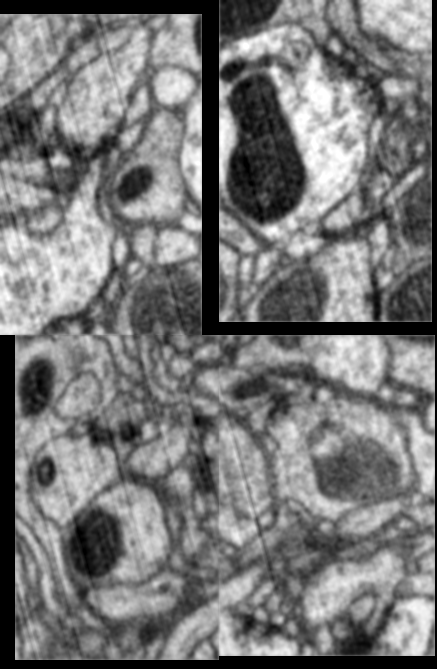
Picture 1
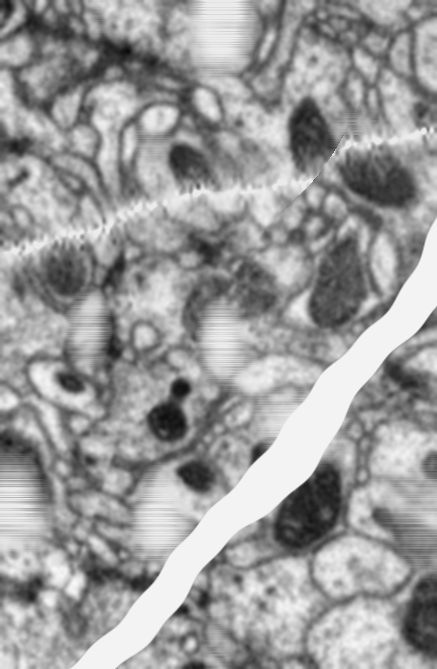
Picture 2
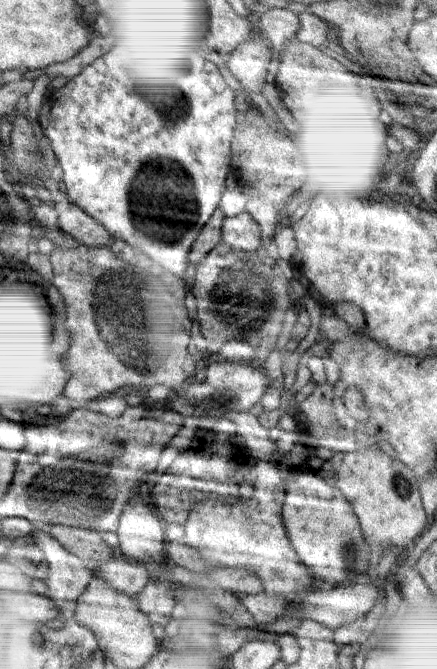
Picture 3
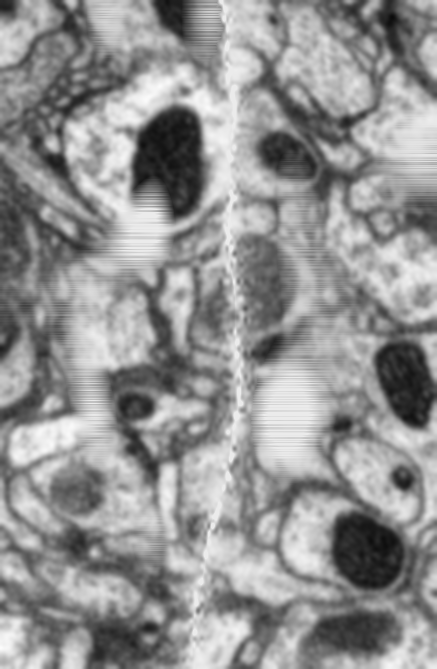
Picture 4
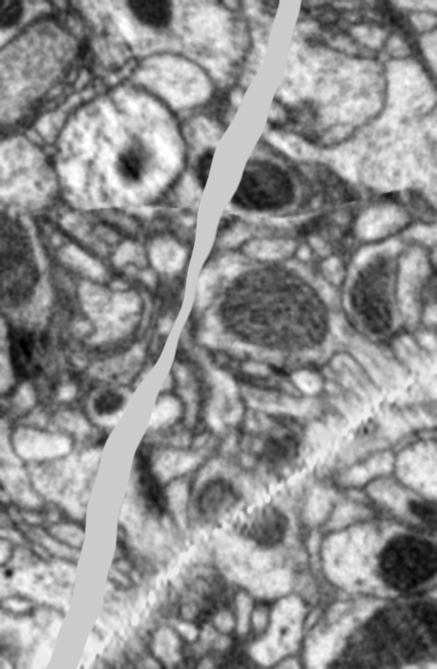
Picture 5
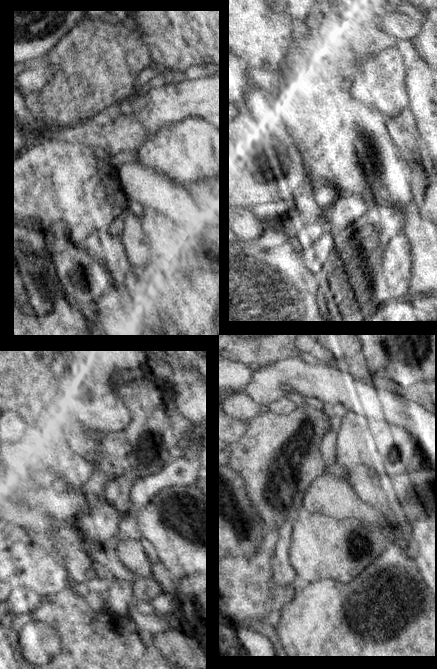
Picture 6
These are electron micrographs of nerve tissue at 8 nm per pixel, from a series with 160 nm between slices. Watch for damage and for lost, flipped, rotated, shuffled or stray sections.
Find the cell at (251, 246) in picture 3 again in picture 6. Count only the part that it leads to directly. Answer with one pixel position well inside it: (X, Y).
(245, 225)

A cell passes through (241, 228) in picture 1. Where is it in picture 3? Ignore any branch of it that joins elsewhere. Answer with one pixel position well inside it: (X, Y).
(211, 236)

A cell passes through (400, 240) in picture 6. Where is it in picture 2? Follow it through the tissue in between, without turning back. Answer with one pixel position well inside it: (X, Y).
(384, 257)

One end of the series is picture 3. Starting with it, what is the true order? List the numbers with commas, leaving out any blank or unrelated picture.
3, 1, 4, 5, 6, 2

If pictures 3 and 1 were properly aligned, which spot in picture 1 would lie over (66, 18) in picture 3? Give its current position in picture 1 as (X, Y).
(365, 5)

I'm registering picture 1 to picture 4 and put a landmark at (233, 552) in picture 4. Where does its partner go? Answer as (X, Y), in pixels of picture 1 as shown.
(217, 554)

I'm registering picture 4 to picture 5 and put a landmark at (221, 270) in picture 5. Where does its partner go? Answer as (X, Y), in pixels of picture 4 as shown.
(209, 266)

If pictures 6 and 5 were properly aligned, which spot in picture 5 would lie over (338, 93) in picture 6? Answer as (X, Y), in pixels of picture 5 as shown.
(319, 116)

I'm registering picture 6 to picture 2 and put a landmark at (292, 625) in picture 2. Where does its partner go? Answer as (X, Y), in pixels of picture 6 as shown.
(269, 616)

